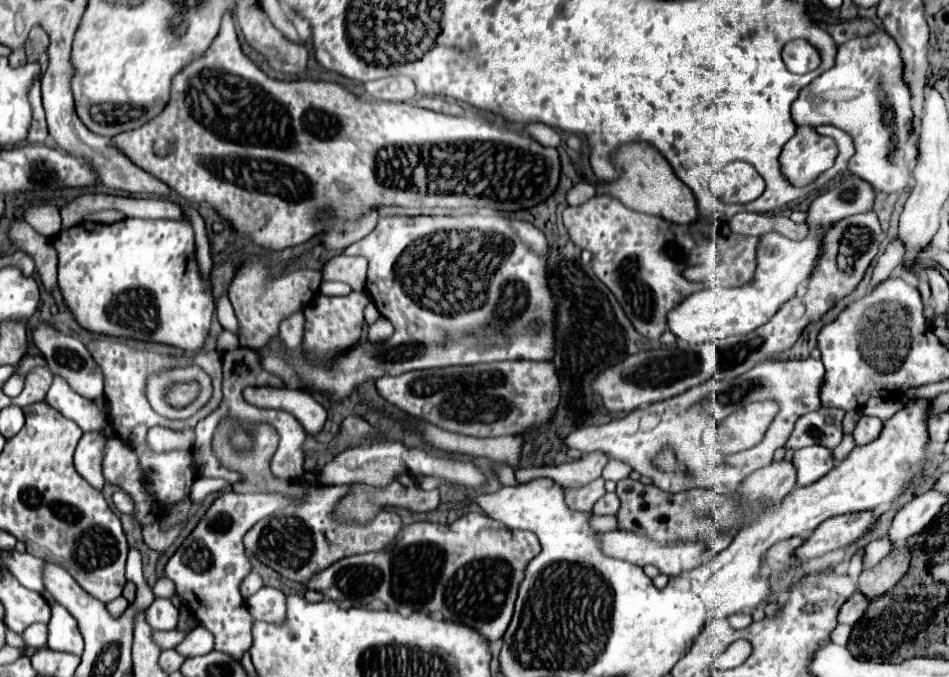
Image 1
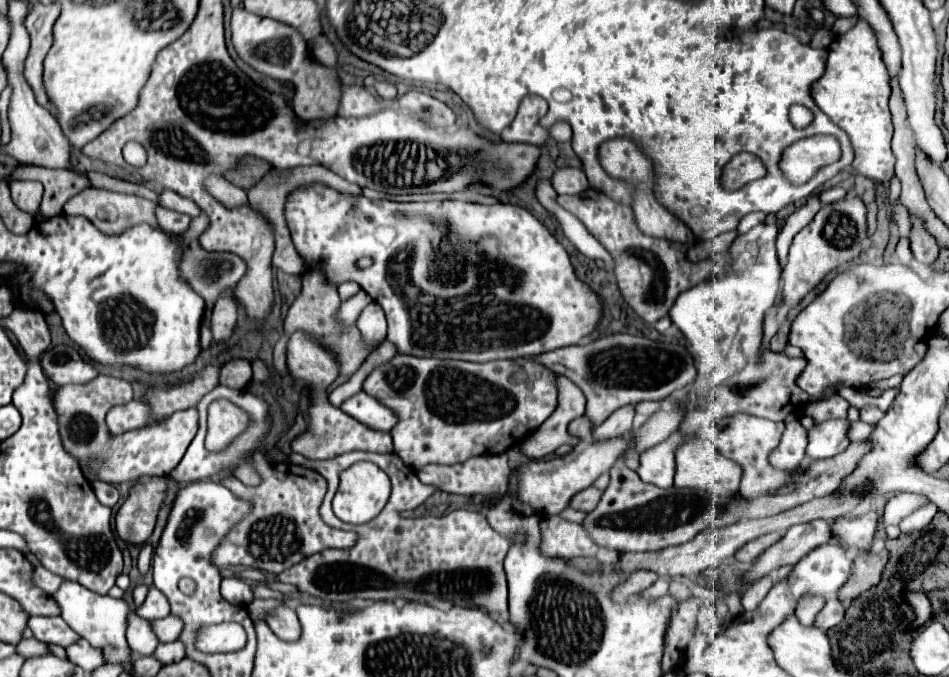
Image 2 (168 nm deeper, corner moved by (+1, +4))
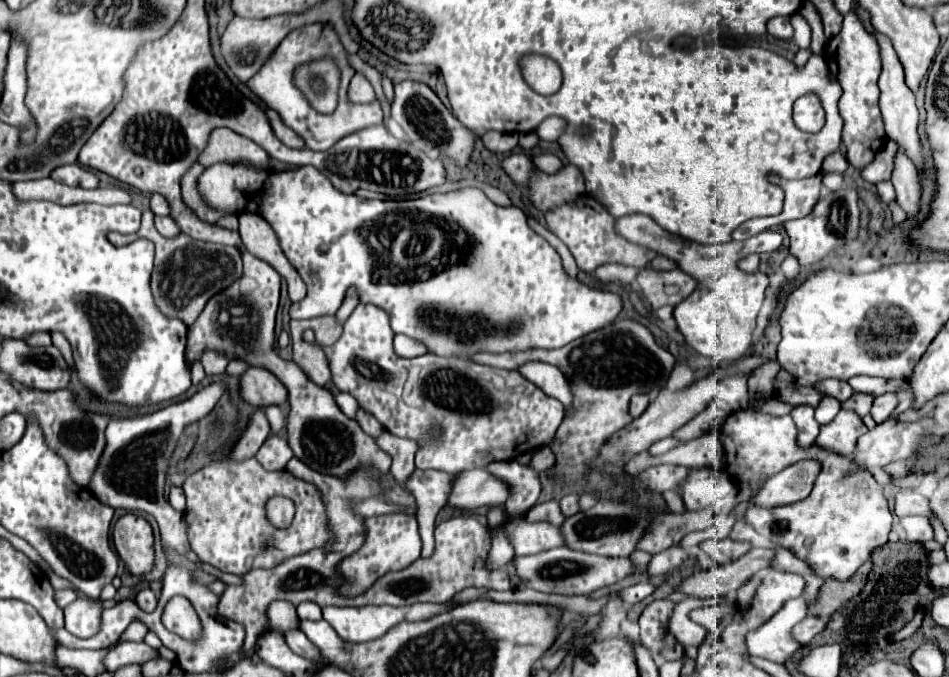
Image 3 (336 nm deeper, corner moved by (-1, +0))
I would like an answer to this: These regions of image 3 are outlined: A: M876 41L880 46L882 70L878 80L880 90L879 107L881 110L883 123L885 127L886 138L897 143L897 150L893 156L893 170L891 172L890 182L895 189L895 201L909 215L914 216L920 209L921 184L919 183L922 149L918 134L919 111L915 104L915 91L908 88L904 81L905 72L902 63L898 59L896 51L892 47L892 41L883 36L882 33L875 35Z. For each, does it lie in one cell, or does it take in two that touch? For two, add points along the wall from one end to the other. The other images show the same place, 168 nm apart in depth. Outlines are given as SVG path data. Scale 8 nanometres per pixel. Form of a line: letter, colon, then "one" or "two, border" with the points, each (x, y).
A: two, border (897, 145), (903, 147), (915, 167), (919, 170)

